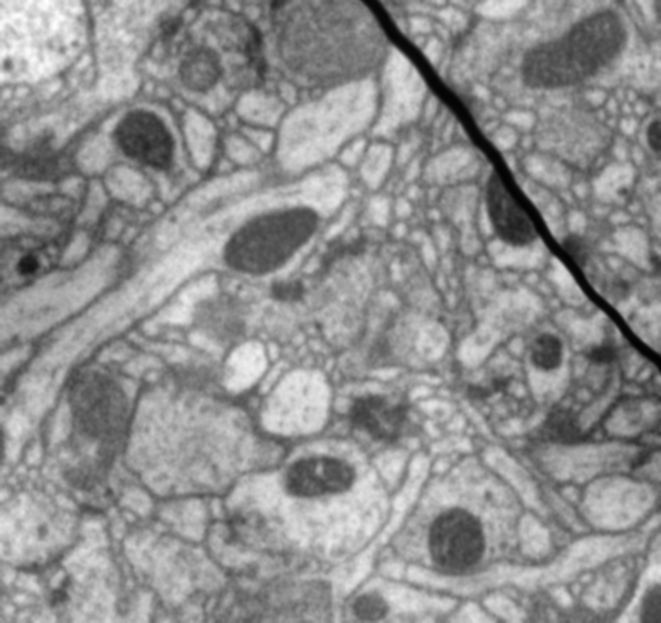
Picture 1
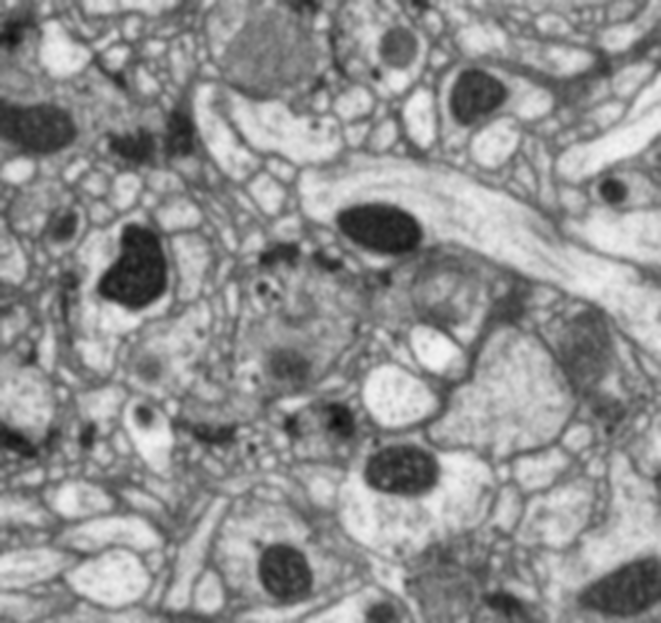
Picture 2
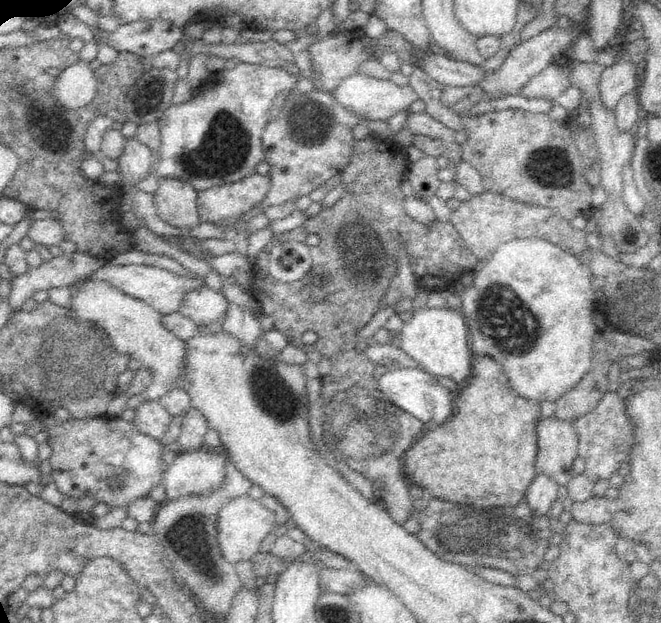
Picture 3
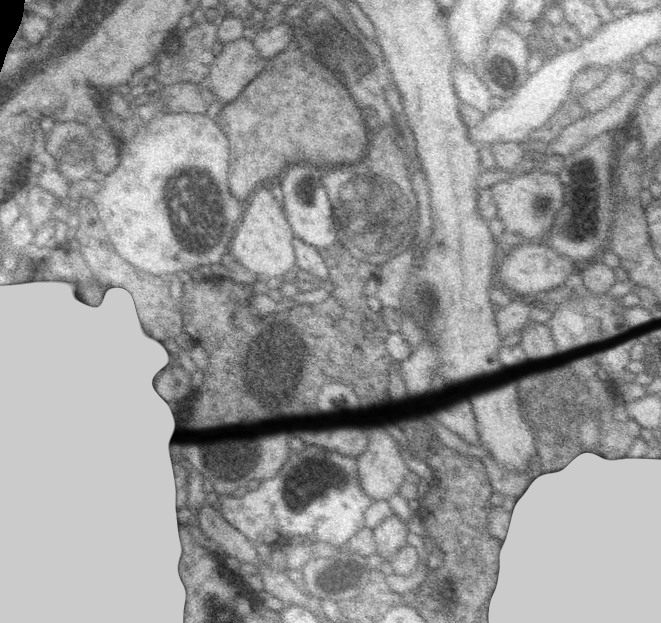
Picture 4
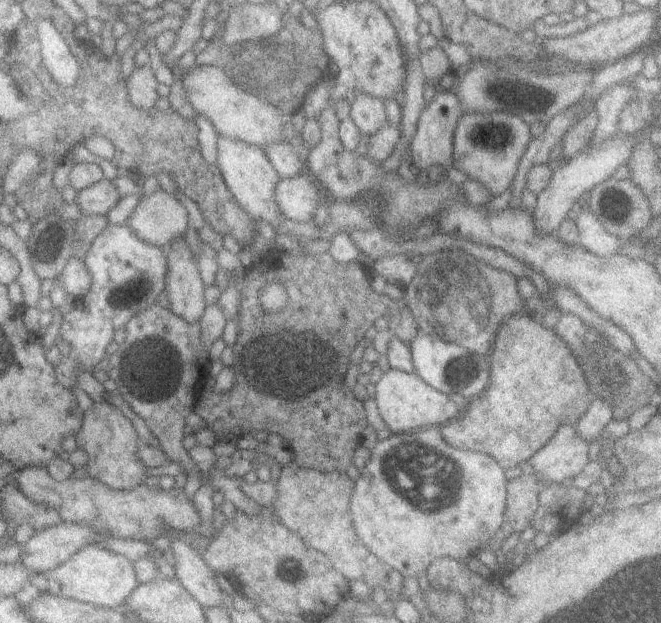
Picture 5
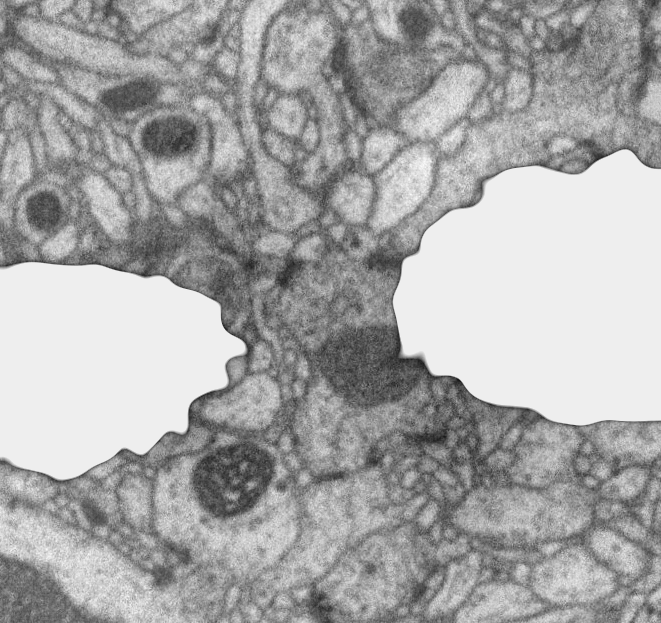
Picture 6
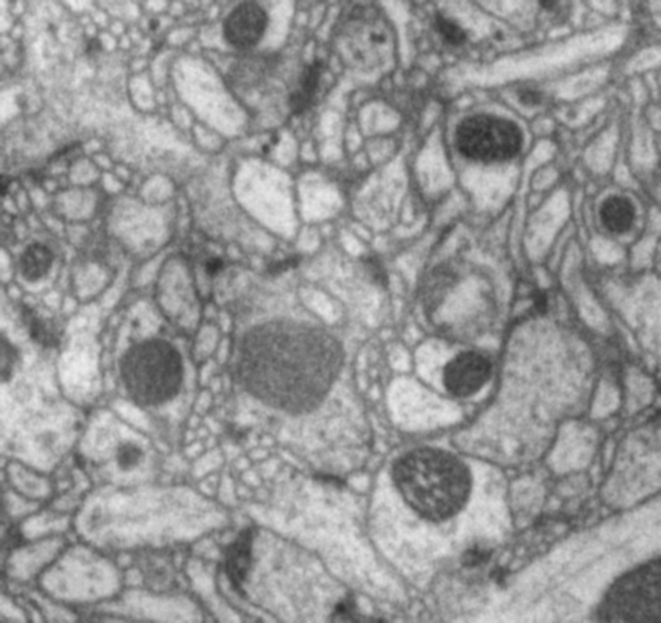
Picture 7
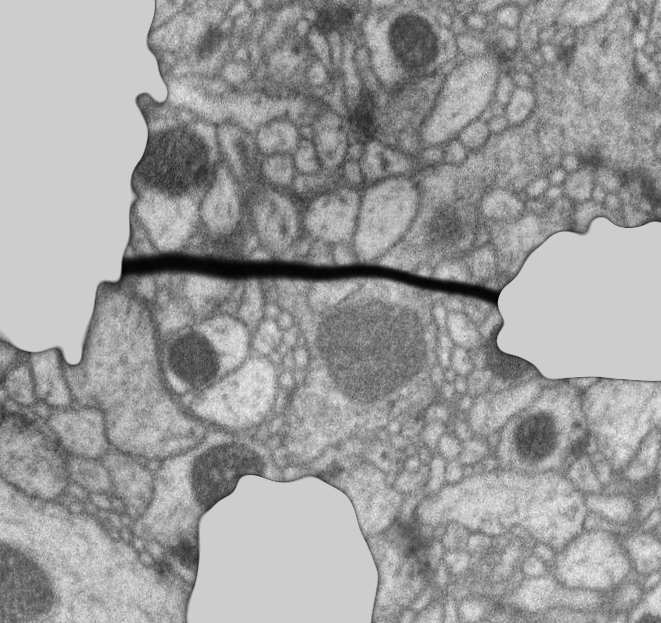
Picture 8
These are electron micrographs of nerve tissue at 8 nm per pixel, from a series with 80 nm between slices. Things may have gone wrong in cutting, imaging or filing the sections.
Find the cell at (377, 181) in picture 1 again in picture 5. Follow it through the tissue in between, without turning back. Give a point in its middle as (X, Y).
(297, 198)

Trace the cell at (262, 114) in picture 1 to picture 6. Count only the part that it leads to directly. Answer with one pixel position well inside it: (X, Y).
(288, 116)

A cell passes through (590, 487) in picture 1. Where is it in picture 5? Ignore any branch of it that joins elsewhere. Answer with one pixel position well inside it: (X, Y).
(94, 576)

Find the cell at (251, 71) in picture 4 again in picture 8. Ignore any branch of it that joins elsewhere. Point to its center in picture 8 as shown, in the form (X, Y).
(81, 429)

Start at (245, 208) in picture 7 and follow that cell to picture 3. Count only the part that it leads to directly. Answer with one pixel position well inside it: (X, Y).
(164, 289)

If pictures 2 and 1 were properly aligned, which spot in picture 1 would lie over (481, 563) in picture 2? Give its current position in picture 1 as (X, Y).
(257, 590)

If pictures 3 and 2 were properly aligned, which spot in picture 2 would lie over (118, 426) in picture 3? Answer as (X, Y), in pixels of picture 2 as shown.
(351, 72)

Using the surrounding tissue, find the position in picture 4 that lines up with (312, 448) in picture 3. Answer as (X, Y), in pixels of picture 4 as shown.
(428, 228)

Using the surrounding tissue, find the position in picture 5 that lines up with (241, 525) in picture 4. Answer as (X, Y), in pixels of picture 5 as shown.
(81, 341)

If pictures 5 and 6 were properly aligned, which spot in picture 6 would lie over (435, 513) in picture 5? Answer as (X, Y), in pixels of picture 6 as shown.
(225, 513)

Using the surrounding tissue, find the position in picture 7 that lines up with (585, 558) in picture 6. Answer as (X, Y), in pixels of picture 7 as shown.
(75, 558)

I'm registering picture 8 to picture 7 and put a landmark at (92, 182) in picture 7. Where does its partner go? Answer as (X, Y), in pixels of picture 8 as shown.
(566, 197)

